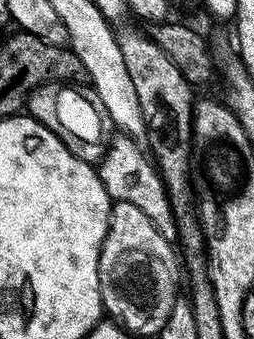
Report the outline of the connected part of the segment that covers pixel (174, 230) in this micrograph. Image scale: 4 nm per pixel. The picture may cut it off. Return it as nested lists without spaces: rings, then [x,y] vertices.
[[[125,134],[119,135],[119,140],[109,145],[102,163],[97,165],[98,177],[104,182],[111,201],[132,202],[139,210],[144,210],[148,218],[152,218],[152,226],[164,234],[171,242],[179,239],[178,218],[174,214],[174,207],[170,202],[170,193],[161,172],[156,167],[155,161],[146,157],[147,149],[142,149],[137,139]]]

